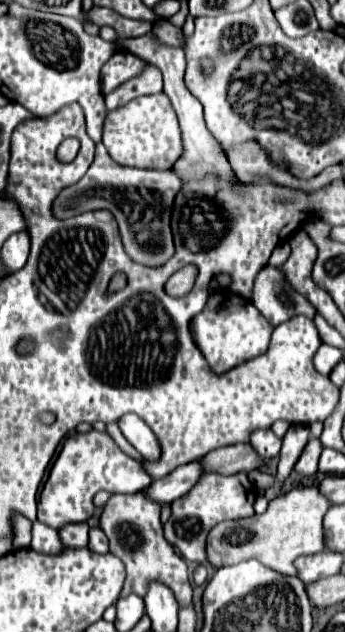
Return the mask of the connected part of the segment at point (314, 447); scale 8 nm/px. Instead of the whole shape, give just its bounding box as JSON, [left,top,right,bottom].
[294,437,322,477]

